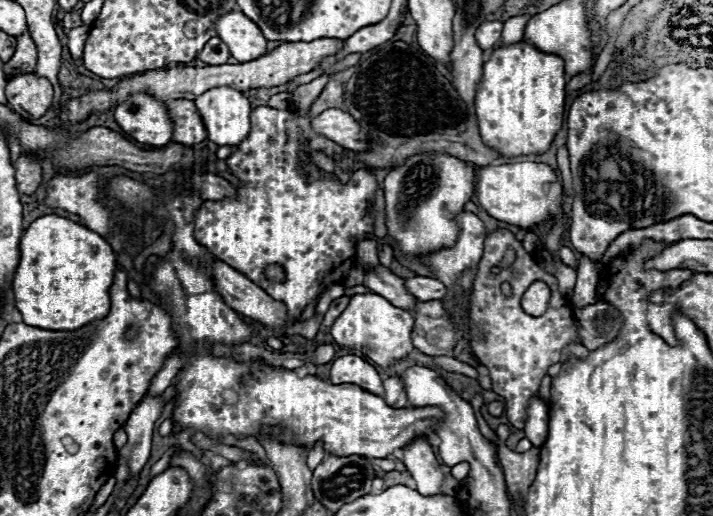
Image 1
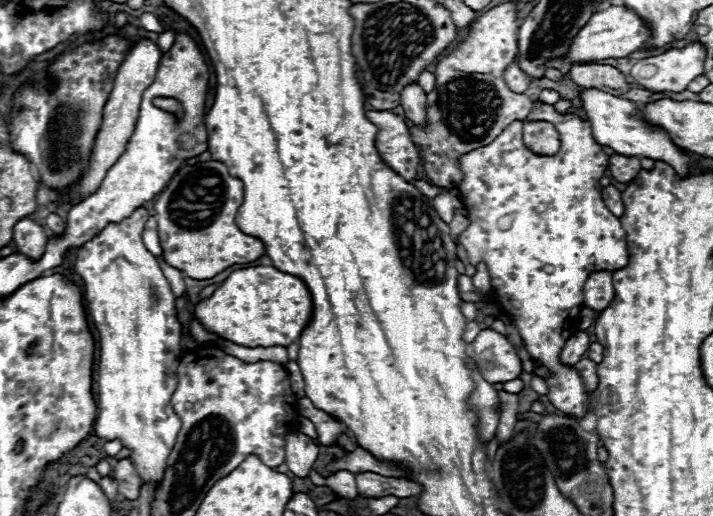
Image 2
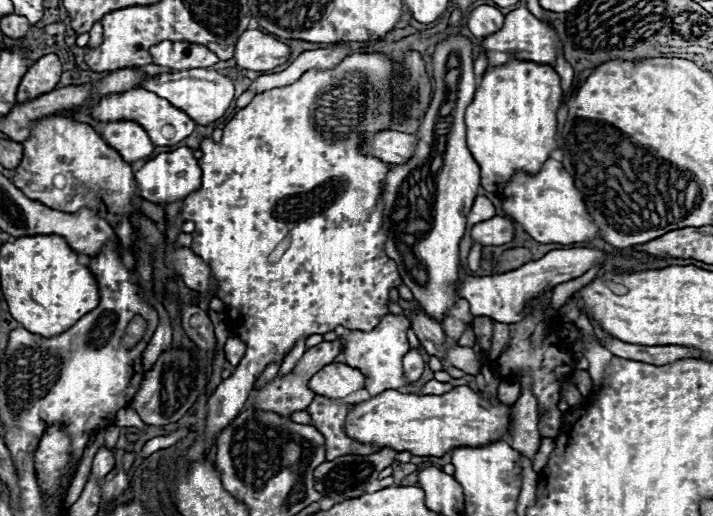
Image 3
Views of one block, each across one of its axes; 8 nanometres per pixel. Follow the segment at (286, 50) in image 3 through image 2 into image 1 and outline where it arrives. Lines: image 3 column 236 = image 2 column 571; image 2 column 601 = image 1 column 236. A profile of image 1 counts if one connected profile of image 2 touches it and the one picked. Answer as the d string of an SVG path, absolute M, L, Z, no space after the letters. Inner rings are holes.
M240 10L222 16L216 22L216 32L228 44L230 54L238 62L256 60L266 54L266 38L262 36L260 28Z

